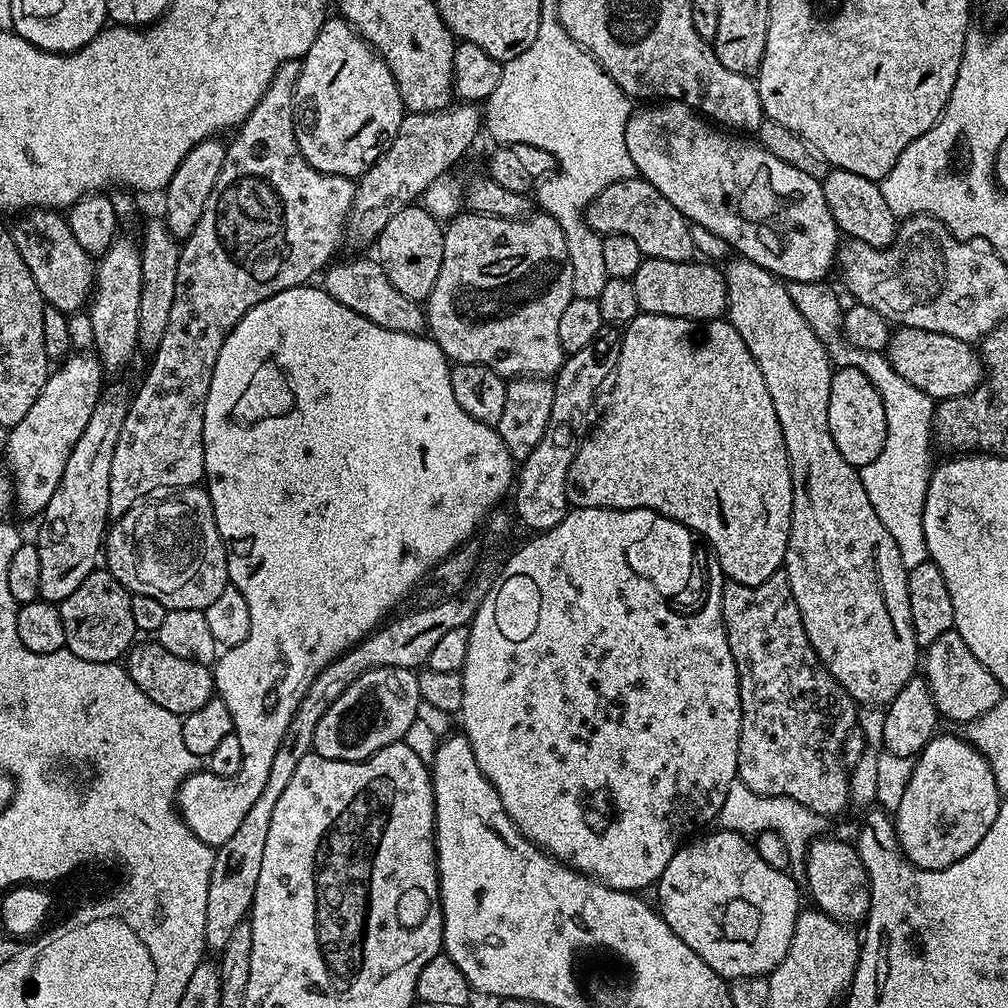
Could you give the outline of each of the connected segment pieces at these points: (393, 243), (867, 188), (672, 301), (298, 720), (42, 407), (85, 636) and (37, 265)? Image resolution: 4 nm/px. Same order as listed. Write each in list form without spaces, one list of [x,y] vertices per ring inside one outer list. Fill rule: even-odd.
[[[413,206],[398,210],[390,222],[382,229],[374,245],[378,263],[384,268],[386,278],[394,282],[394,290],[406,294],[406,298],[417,302],[427,301],[428,295],[434,290],[434,282],[438,282],[438,270],[442,270],[442,242],[444,241],[444,228],[441,221],[435,220],[422,206]]]
[[[832,168],[822,181],[822,194],[826,194],[826,206],[830,206],[830,214],[836,227],[845,237],[866,242],[875,248],[888,248],[896,238],[898,217],[886,206],[886,198],[882,198],[882,190],[877,181],[862,178],[862,174],[850,174],[850,170]]]
[[[645,258],[631,279],[641,313],[701,322],[721,319],[728,311],[728,291],[723,271],[712,262],[696,263],[695,259],[666,262],[662,258]]]
[[[469,598],[440,600],[429,608],[416,608],[397,620],[389,619],[387,623],[376,629],[371,636],[355,644],[347,652],[343,652],[330,666],[323,668],[314,678],[310,690],[298,704],[282,742],[278,742],[278,750],[274,754],[274,762],[270,765],[270,775],[266,778],[266,787],[254,806],[250,806],[246,818],[238,826],[238,831],[224,844],[215,849],[214,866],[210,870],[210,890],[206,894],[206,934],[204,947],[209,953],[218,954],[226,946],[230,934],[234,934],[234,926],[245,923],[249,919],[254,890],[258,886],[258,874],[262,871],[262,850],[266,846],[266,833],[270,830],[270,818],[274,814],[274,805],[286,786],[290,786],[290,778],[298,762],[313,751],[314,730],[318,730],[318,722],[322,722],[322,714],[338,698],[342,698],[342,690],[350,686],[350,682],[358,682],[362,674],[375,668],[410,668],[419,669],[427,665],[430,650],[450,630],[458,630],[471,625],[472,616],[476,612],[477,601]],[[388,624],[388,625],[387,625]],[[420,664],[420,665],[419,665]]]
[[[72,354],[59,367],[49,375],[26,418],[6,432],[8,441],[4,452],[8,455],[6,467],[12,477],[14,508],[17,513],[32,518],[39,517],[50,498],[54,498],[54,490],[62,482],[62,470],[66,470],[66,458],[70,458],[72,447],[82,430],[86,430],[86,422],[90,422],[90,414],[94,414],[106,388],[106,373],[95,355]]]
[[[93,570],[86,582],[82,582],[82,586],[78,586],[74,594],[70,594],[70,598],[59,601],[62,626],[66,630],[64,648],[86,662],[111,664],[119,661],[133,647],[138,636],[134,614],[130,611],[131,601],[128,589],[111,572]]]
[[[29,208],[21,211],[15,220],[16,225],[10,228],[14,246],[18,246],[22,262],[30,266],[30,274],[34,274],[45,305],[65,314],[81,311],[94,291],[96,264],[93,257],[78,246],[78,238],[74,238],[67,219],[50,208]]]

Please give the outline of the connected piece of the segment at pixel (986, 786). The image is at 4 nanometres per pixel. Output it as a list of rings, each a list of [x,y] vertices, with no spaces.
[[[963,735],[933,736],[913,764],[900,805],[894,811],[896,841],[905,858],[922,870],[954,866],[986,838],[986,830],[998,818],[1002,793],[994,782],[994,770]]]

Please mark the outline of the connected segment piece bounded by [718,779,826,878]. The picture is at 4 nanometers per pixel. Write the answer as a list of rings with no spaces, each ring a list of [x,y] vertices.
[[[737,779],[726,790],[726,802],[722,802],[722,810],[718,817],[718,824],[726,832],[742,832],[745,834],[759,834],[762,832],[776,832],[786,842],[786,850],[791,864],[790,872],[793,877],[804,875],[804,861],[808,855],[808,847],[826,824],[825,817],[816,816],[814,810],[802,806],[802,802],[794,802],[794,798],[785,796],[767,796],[754,794],[750,786],[746,786]]]

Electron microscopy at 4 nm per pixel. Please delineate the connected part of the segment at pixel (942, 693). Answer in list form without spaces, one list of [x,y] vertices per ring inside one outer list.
[[[955,630],[934,638],[922,656],[922,675],[927,680],[936,711],[945,721],[957,720],[960,726],[966,726],[974,718],[986,714],[986,710],[994,710],[1002,699],[1000,683],[974,654],[970,654],[970,646],[962,642],[962,634]]]

